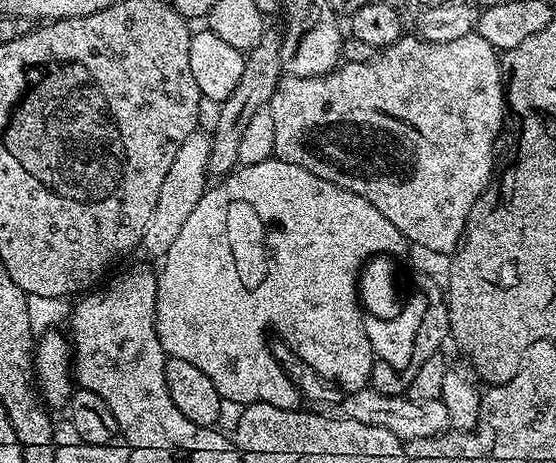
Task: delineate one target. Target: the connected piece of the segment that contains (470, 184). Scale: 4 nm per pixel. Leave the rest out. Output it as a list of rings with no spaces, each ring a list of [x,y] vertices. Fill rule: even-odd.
[[[413,33],[402,34],[389,47],[377,53],[373,59],[361,64],[342,62],[328,71],[325,75],[315,77],[297,77],[282,74],[275,93],[271,97],[268,108],[271,121],[275,121],[275,149],[274,156],[285,159],[291,165],[299,165],[315,177],[323,177],[375,205],[395,229],[399,229],[401,236],[412,245],[424,245],[426,249],[435,249],[438,253],[447,253],[452,256],[461,246],[465,238],[467,217],[475,205],[475,201],[494,178],[493,154],[497,151],[497,138],[501,135],[501,126],[507,116],[507,83],[503,78],[503,59],[496,47],[493,47],[483,37],[477,34],[464,35],[455,41],[432,43]]]

